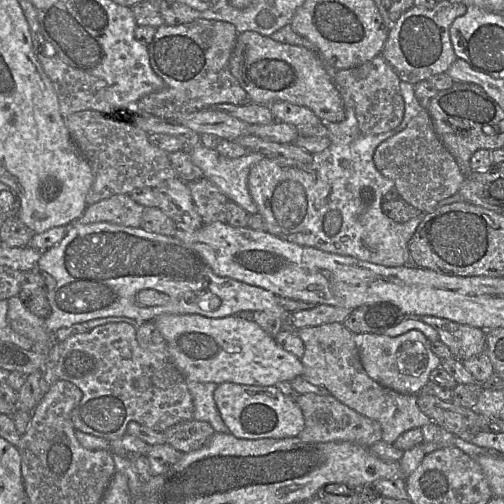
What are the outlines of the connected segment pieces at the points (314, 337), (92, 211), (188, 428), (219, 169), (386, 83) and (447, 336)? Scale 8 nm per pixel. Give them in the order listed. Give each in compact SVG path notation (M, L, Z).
M343 323L294 330L305 347L304 355L300 358L303 365L301 376L315 386L326 388L330 395L359 414L378 421L383 441L393 444L402 433L432 422L418 407L416 395L402 394L384 387L366 373L354 341L355 334Z
M116 194L88 205L75 222L81 224L110 222L138 228L141 227L144 208L135 202L129 194Z
M190 419L167 428L163 433L166 444L187 453L201 448L216 431L205 421Z
M202 144L192 149L185 148L183 150L189 151L192 162L202 170L203 176L212 181L229 200L241 206L250 215L258 213L257 206L248 189L248 175L251 168L265 157L263 154L248 152L239 158L227 158L216 149L206 148Z
M382 55L354 68L335 70L325 65L340 92L347 92L354 102L359 130L364 135L388 132L399 126L404 116L404 100L398 74Z
M435 316L419 318L438 332L439 340L446 344L453 357L460 361L464 361L486 349L486 331L480 328Z

